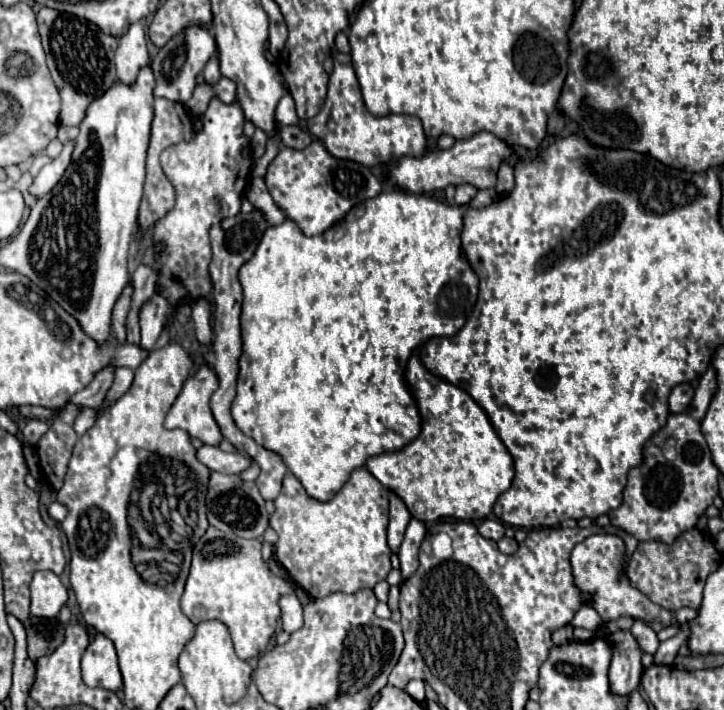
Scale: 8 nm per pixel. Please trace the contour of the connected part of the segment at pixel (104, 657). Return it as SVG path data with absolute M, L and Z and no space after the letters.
M97 634L89 642L81 660L81 672L83 672L83 682L91 688L99 686L117 692L123 686L121 672L117 666L115 646L107 636Z

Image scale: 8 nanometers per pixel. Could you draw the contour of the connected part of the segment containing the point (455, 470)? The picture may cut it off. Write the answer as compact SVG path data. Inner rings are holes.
M417 358L409 360L405 380L423 418L421 434L401 452L369 458L367 470L405 502L415 520L437 522L441 518L455 518L473 522L487 518L499 494L513 480L513 460L487 414L465 390L435 378Z

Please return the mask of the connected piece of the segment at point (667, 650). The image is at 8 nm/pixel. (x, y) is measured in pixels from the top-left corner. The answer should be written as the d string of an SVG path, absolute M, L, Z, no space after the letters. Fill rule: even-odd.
M683 624L683 626L681 626L681 632L673 638L673 644L661 644L661 646L659 646L659 650L657 650L657 654L655 654L655 662L657 662L657 664L667 664L667 666L671 666L673 660L675 660L675 656L677 656L677 650L679 650L681 644L683 644L683 640L687 640L687 634L689 634L689 624Z

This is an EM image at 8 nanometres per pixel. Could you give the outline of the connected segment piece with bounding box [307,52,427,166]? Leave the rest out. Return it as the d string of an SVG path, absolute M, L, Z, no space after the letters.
M341 52L335 54L335 70L329 76L329 90L327 90L325 104L321 112L307 122L307 130L325 144L331 156L341 160L353 160L365 166L393 164L403 156L421 158L427 144L421 120L417 116L389 114L383 118L375 118L367 112L351 64L351 56Z

